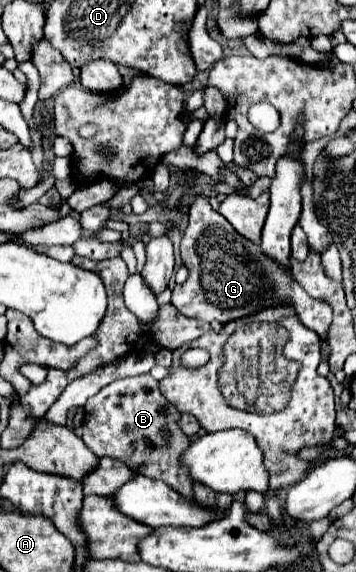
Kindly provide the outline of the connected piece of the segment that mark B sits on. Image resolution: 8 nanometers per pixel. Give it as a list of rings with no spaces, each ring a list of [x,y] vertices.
[[[150,374],[120,378],[88,398],[84,416],[84,444],[96,456],[108,456],[124,462],[136,474],[162,480],[186,498],[192,498],[192,482],[176,464],[176,456],[184,452],[190,438],[176,426],[178,410],[170,406],[158,390],[158,380]]]

